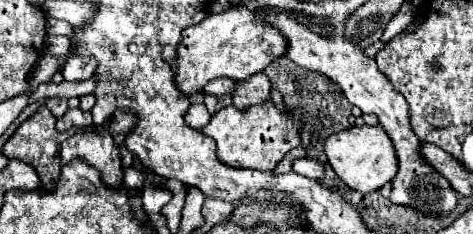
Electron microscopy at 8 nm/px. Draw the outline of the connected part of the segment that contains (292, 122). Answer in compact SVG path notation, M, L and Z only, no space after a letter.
M266 101L262 105L252 105L250 109L236 109L228 105L210 119L206 129L202 129L208 137L212 137L218 145L218 159L230 167L248 167L260 171L274 171L278 161L294 147L302 143L300 129L304 127L306 117L302 111L280 111L274 101Z

